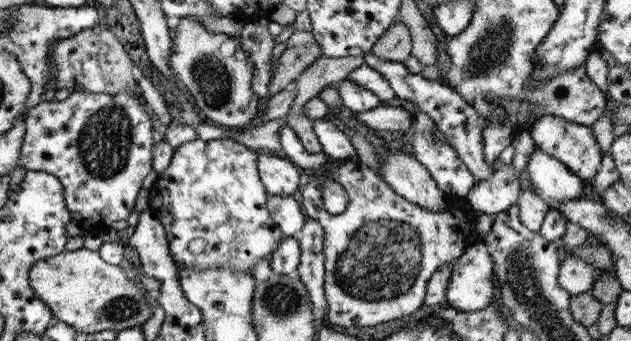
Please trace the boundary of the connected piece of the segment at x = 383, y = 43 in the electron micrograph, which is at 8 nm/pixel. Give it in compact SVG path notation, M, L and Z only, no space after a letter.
M396 19L386 29L386 33L383 33L382 37L374 44L369 53L380 57L380 59L386 59L386 61L404 63L411 56L411 49L410 29Z

